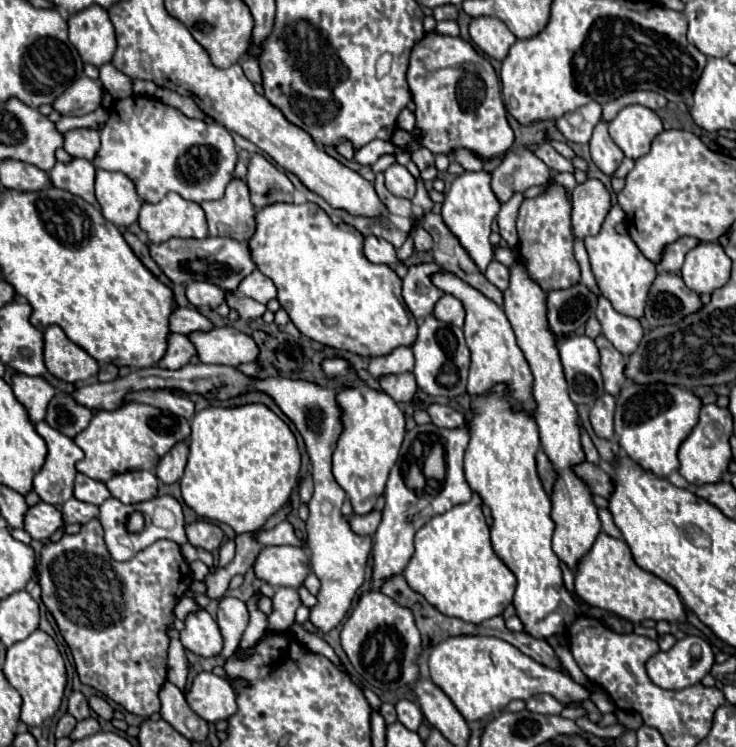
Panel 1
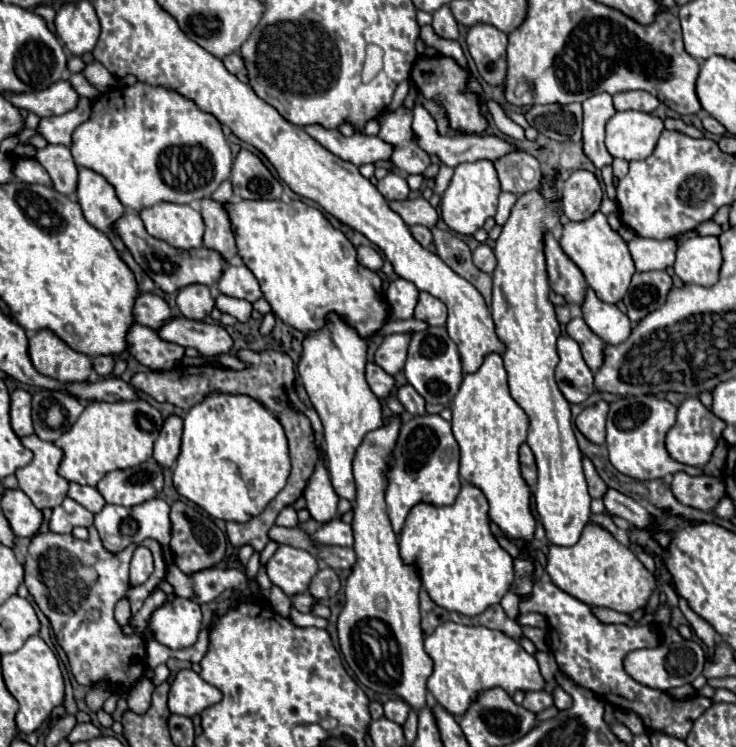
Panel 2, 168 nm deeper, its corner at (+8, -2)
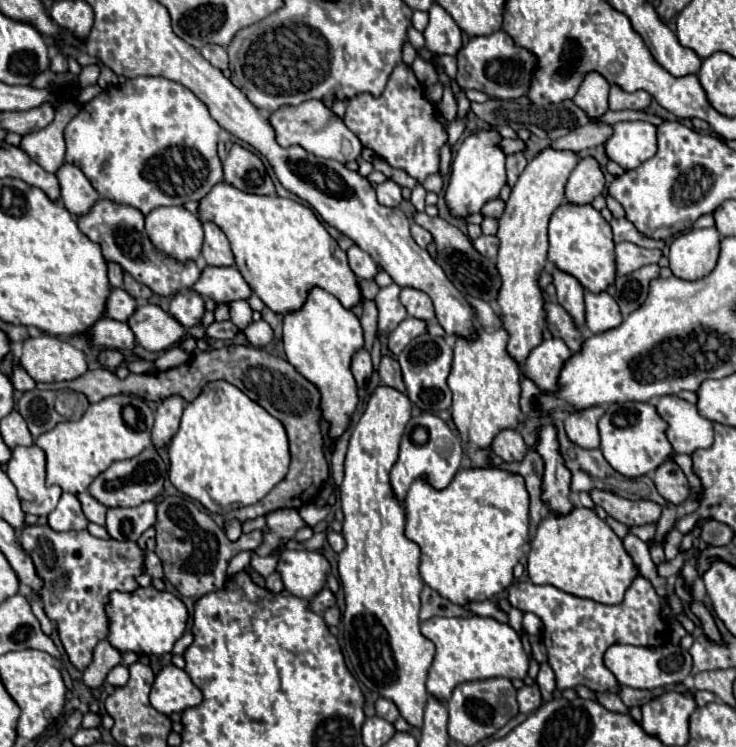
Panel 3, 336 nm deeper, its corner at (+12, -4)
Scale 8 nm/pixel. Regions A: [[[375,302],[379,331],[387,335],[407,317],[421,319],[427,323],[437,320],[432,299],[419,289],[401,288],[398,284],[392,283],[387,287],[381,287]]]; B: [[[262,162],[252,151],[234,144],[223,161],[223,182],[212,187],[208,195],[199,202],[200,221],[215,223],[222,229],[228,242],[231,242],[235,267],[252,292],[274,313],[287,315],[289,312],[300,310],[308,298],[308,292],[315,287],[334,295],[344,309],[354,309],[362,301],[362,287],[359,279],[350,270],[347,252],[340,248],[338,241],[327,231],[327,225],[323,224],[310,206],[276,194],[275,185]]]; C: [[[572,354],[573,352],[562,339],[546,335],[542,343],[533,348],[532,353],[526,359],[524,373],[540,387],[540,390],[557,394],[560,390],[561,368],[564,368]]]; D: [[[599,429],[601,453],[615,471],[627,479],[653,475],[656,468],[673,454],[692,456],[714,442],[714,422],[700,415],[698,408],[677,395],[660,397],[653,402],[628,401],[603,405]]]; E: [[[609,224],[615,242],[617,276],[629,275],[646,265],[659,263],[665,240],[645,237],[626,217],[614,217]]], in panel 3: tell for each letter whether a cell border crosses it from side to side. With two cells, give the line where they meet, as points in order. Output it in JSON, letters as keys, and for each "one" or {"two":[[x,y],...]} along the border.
{"A":{"two":[[402,288],[399,292],[399,301],[409,316]]},"B":{"two":[[223,182],[227,182],[246,192],[276,195]]},"C":"one","D":{"two":[[654,403],[655,409],[667,424],[664,433],[673,453]]},"E":{"two":[[615,244],[625,240],[645,248],[658,248],[660,250]]}}

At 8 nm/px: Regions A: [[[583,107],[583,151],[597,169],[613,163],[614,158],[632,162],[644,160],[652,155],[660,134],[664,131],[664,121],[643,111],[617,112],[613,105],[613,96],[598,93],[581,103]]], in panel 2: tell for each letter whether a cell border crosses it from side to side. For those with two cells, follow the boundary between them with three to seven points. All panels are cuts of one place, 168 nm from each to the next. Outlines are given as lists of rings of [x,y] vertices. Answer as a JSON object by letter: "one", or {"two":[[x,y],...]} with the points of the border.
{"A":{"two":[[616,111],[604,126],[605,148],[615,157]]}}

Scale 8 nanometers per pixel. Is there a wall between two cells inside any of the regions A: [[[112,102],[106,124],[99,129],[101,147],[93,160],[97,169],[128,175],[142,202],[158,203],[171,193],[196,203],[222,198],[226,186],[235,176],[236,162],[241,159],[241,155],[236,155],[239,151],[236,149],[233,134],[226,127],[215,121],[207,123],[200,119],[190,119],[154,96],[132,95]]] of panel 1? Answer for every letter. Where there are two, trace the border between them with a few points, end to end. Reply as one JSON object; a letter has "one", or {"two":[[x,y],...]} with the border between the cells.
{"A":"one"}

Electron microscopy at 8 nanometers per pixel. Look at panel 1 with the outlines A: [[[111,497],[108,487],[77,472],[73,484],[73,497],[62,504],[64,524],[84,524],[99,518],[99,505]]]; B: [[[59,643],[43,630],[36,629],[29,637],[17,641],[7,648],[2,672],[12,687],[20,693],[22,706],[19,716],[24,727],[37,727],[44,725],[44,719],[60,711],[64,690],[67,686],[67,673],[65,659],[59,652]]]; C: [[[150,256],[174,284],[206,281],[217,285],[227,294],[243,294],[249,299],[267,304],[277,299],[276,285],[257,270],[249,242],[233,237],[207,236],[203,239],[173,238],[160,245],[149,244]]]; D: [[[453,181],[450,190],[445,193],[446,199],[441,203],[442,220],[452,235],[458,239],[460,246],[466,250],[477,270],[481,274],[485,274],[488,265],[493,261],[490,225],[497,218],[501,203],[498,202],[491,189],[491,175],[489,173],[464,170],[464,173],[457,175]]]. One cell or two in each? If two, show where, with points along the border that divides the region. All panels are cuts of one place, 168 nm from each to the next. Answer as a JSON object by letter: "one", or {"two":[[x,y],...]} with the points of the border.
{"A":{"two":[[73,497],[86,502],[98,506]]},"B":"one","C":{"two":[[256,270],[237,287],[238,292]]},"D":"one"}

